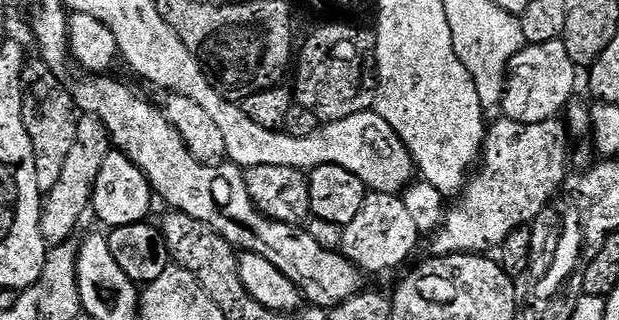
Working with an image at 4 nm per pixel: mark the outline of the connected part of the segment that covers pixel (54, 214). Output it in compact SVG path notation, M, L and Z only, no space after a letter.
M80 116L77 127L77 139L69 151L69 159L65 159L65 168L61 171L61 179L57 179L57 187L49 191L41 201L41 235L48 246L54 247L72 240L76 235L75 228L83 216L88 216L91 209L93 187L97 183L97 175L101 171L101 163L113 152L111 137L97 118Z

